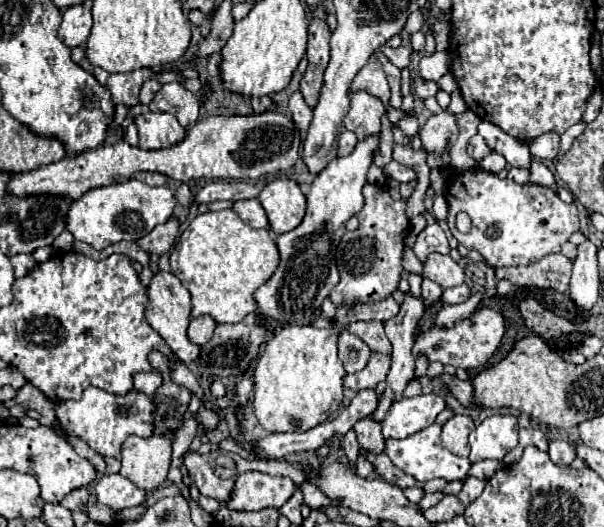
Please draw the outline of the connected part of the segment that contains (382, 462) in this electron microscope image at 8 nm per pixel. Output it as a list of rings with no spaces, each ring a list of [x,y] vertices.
[[[361,450],[361,454],[365,454],[365,456],[367,456],[367,460],[375,464],[377,472],[381,474],[381,478],[383,478],[385,482],[395,484],[395,486],[399,486],[399,488],[411,488],[411,486],[423,488],[423,482],[419,482],[419,480],[411,478],[409,474],[403,474],[403,470],[399,470],[399,468],[397,468],[389,458],[387,458],[387,454],[385,454],[385,452],[381,452],[379,456],[373,456],[373,454],[367,454],[365,450]]]

